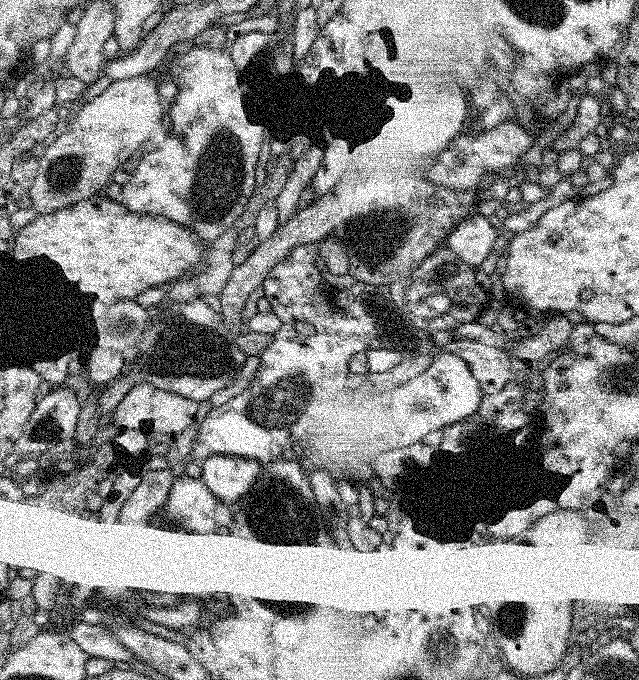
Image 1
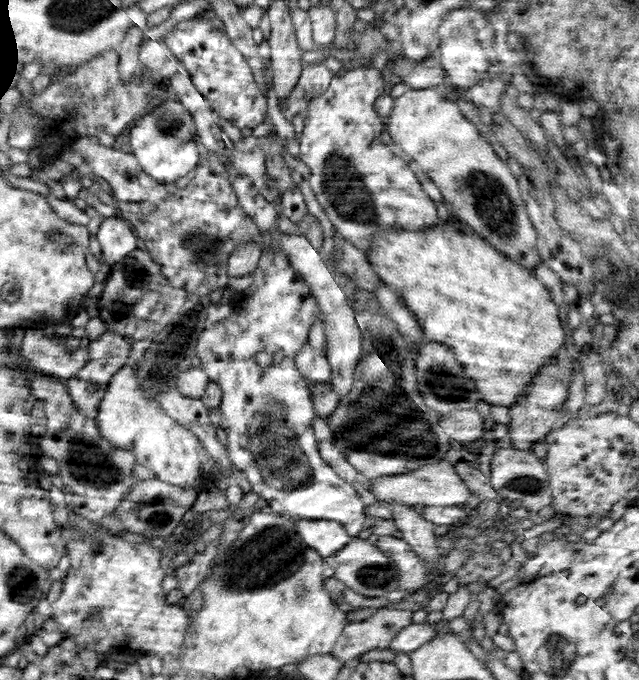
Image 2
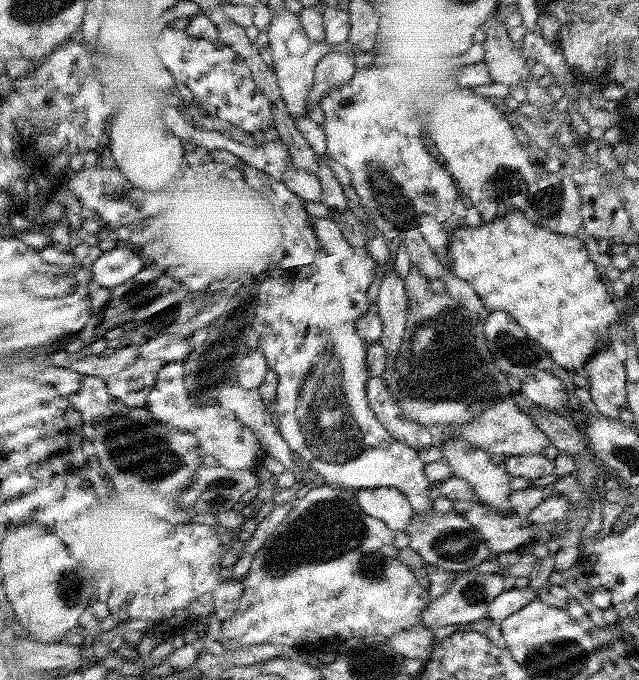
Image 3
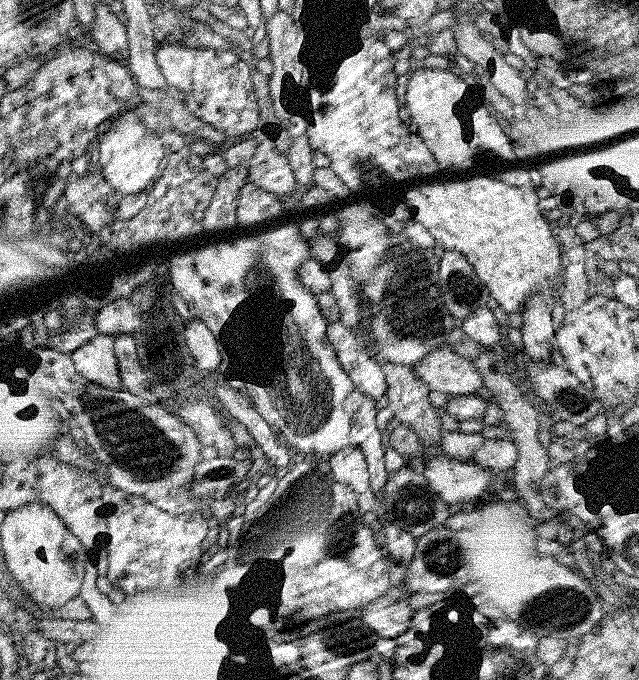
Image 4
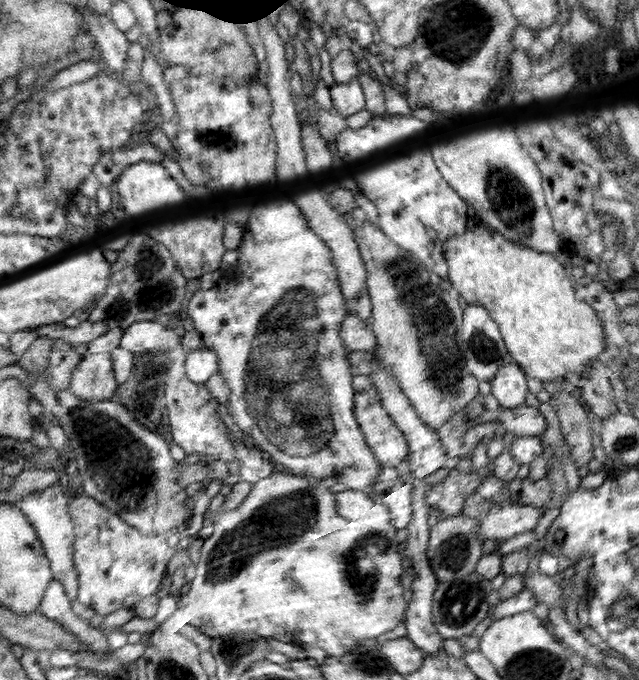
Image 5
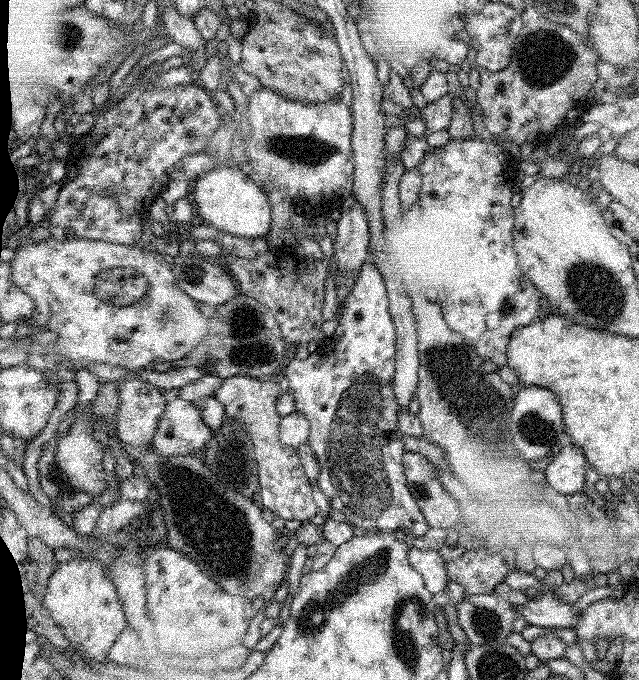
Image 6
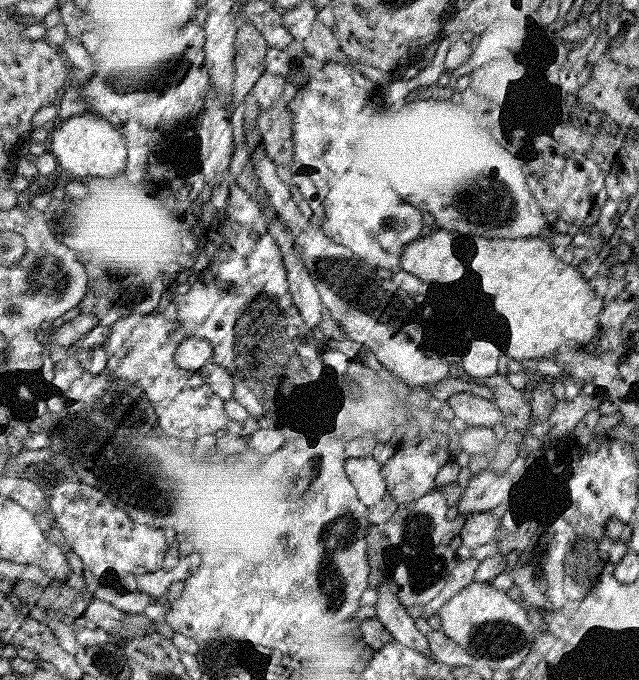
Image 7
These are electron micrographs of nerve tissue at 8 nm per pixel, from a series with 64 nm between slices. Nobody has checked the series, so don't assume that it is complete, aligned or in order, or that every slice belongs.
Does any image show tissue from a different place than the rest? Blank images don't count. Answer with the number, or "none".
none

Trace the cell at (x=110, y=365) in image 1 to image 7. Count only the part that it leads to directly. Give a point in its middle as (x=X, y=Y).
(x=481, y=359)

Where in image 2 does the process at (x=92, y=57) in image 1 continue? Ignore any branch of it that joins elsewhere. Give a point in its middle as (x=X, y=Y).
(x=466, y=62)

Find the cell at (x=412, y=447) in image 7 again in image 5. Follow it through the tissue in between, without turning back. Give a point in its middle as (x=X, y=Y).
(x=452, y=495)

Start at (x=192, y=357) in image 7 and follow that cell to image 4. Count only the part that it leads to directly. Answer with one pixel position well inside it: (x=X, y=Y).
(x=201, y=340)

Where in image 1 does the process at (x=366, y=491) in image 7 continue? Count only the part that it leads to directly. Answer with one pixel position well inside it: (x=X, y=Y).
(x=226, y=479)

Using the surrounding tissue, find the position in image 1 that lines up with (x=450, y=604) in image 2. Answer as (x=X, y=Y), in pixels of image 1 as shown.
(x=52, y=597)

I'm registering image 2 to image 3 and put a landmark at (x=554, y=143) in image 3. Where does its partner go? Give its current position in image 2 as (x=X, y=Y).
(x=536, y=157)

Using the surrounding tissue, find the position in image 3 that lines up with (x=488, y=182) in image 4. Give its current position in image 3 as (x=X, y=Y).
(x=541, y=236)

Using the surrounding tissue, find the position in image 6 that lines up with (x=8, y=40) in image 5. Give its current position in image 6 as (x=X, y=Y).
(x=100, y=56)

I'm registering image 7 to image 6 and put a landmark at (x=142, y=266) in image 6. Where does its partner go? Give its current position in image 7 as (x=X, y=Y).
(x=21, y=225)

